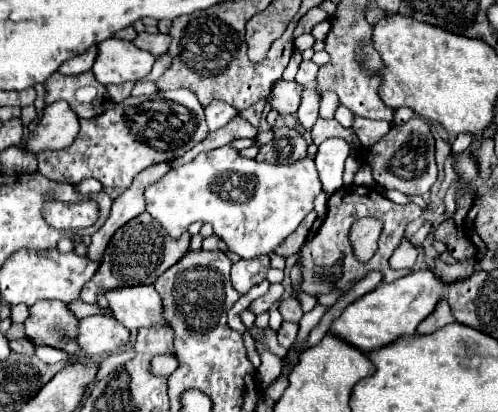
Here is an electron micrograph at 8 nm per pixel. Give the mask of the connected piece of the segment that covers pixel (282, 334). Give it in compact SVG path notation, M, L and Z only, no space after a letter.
M282 322L280 330L278 330L278 342L284 346L284 348L290 348L296 340L296 334L298 334L298 324L290 324L290 322Z

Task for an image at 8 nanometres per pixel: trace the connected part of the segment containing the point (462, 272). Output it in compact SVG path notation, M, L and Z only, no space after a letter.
M436 260L434 272L438 278L444 278L444 282L454 282L460 278L468 278L474 272L474 262L466 260L466 262L456 262L456 264L448 266L442 260Z

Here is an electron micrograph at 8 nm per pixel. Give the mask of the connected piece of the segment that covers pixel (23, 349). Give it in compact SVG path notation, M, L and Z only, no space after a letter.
M26 338L12 340L12 342L10 342L10 348L12 348L16 354L26 354L26 356L32 356L32 354L34 354L34 346L32 346Z

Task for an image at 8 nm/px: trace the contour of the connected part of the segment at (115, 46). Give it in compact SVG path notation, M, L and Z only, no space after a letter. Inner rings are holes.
M110 38L100 42L98 58L92 66L96 80L100 84L120 84L126 80L140 80L150 74L156 58L146 50L136 48L132 42Z

